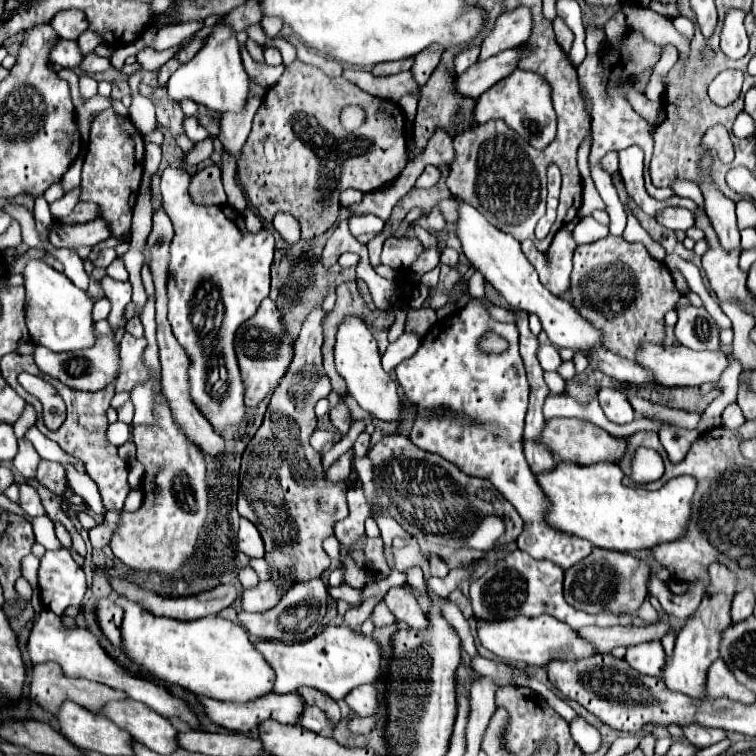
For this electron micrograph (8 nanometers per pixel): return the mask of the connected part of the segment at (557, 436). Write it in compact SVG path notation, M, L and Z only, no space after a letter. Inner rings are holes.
M555 418L547 420L543 428L543 444L551 448L551 454L555 456L557 462L573 462L579 466L587 464L597 464L597 462L619 462L625 456L627 450L627 440L619 436L611 436L609 432L601 430L595 424L589 424L585 420L577 418Z

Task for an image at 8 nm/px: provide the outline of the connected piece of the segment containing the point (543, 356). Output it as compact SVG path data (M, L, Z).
M539 344L539 362L543 370L557 370L561 364L561 358L557 354L557 348L553 344Z

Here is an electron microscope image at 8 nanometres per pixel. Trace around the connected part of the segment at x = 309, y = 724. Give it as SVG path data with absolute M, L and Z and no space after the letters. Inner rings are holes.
M309 706L305 710L299 724L313 730L313 732L317 732L317 734L323 734L323 736L333 736L333 730L335 730L335 724L325 716L323 710L319 710L315 706Z

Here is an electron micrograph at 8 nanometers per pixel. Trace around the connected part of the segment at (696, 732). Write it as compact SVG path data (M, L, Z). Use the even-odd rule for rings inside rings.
M701 724L683 726L683 734L697 748L707 748L707 746L711 746L711 744L715 744L715 742L725 738L725 730L707 728L707 726L701 726Z

